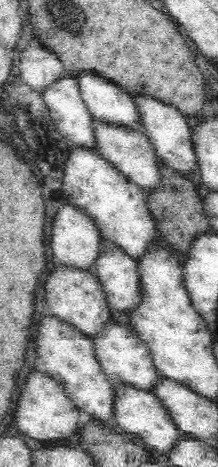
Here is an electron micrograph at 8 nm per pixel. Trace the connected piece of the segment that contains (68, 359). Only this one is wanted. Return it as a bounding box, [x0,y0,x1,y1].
[35,315,113,422]

